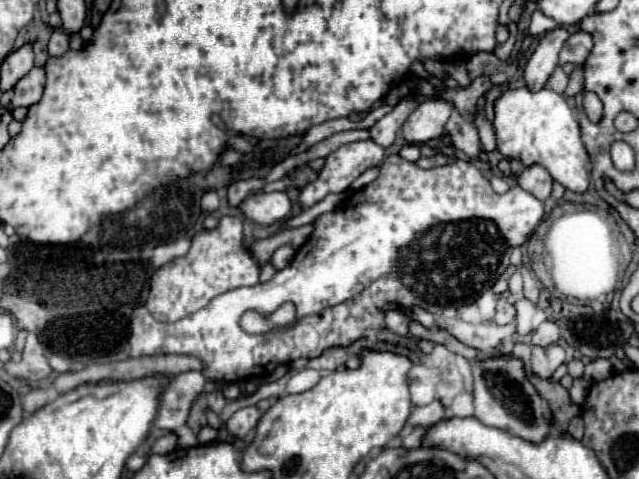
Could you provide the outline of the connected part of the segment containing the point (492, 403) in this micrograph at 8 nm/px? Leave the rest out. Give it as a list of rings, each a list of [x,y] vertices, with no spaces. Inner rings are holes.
[[[496,347],[496,357],[470,361],[472,367],[472,397],[474,397],[474,417],[488,427],[500,427],[512,435],[526,441],[542,441],[548,431],[548,403],[536,393],[534,385],[528,381],[522,359],[508,357]]]

